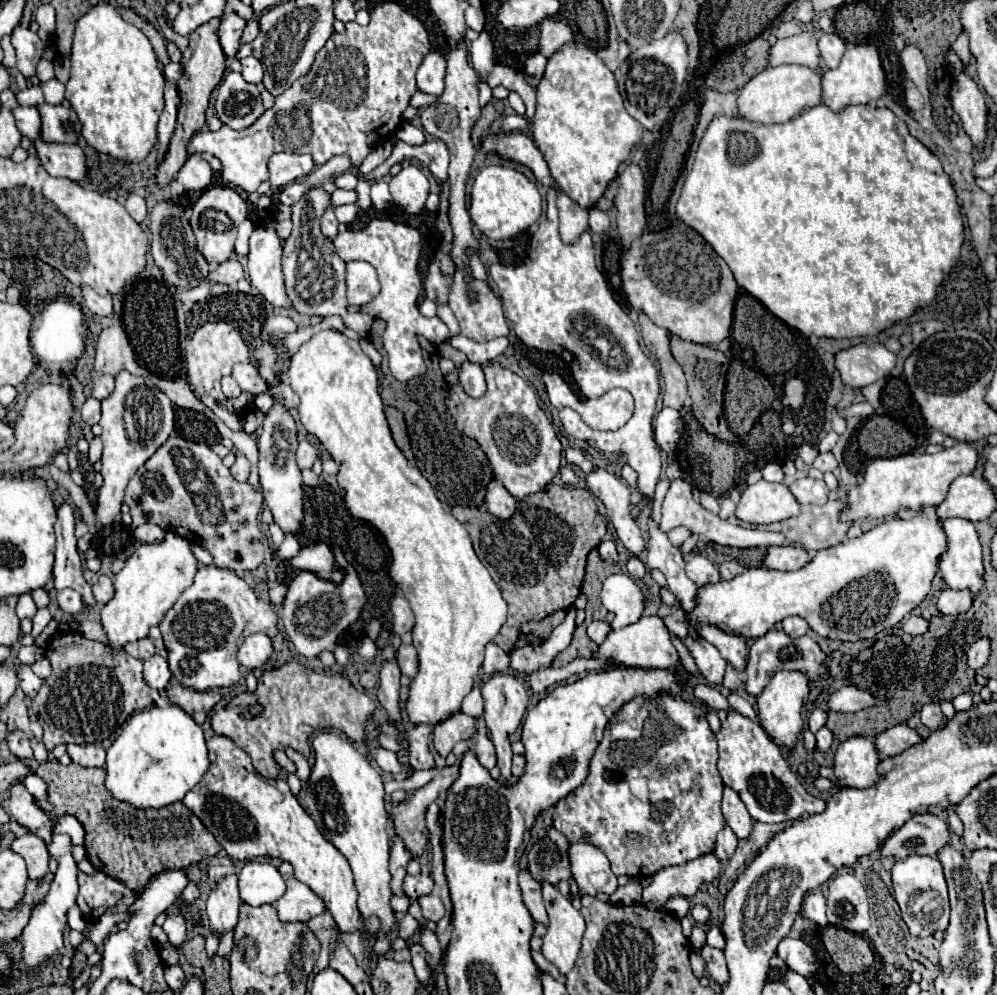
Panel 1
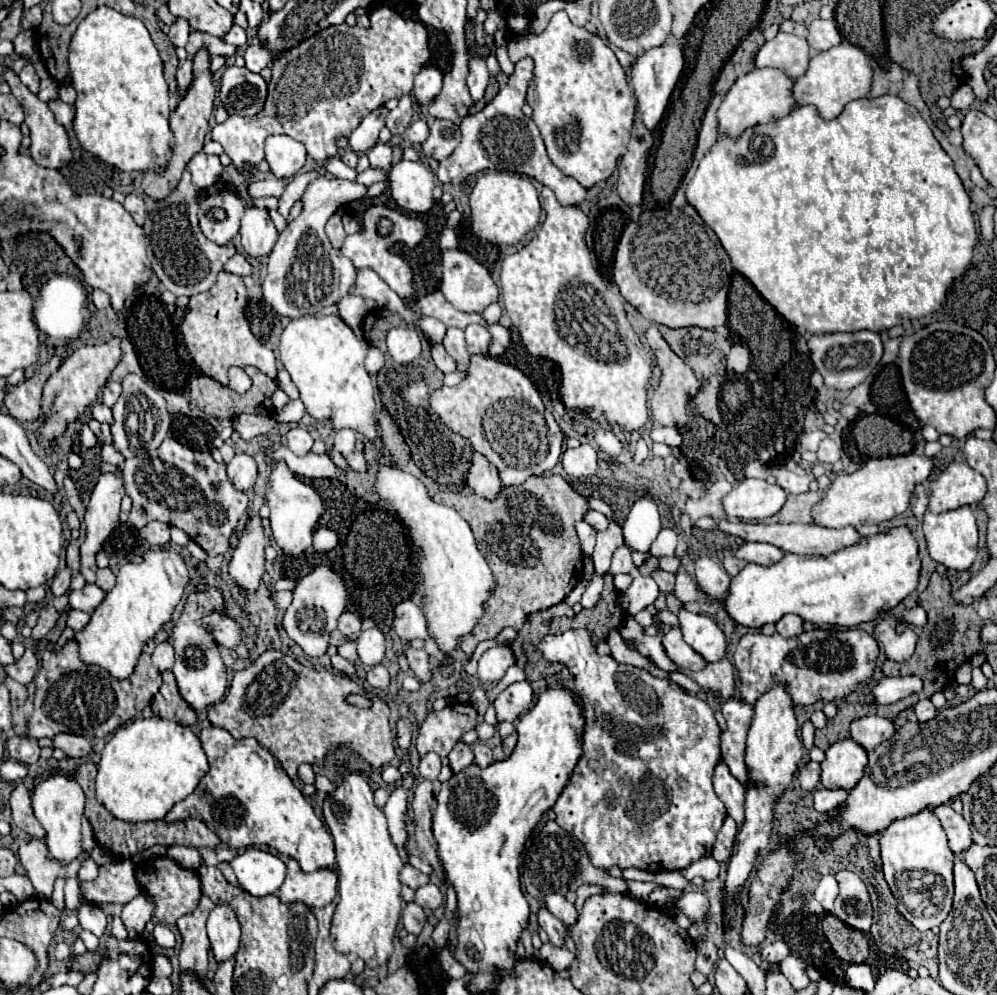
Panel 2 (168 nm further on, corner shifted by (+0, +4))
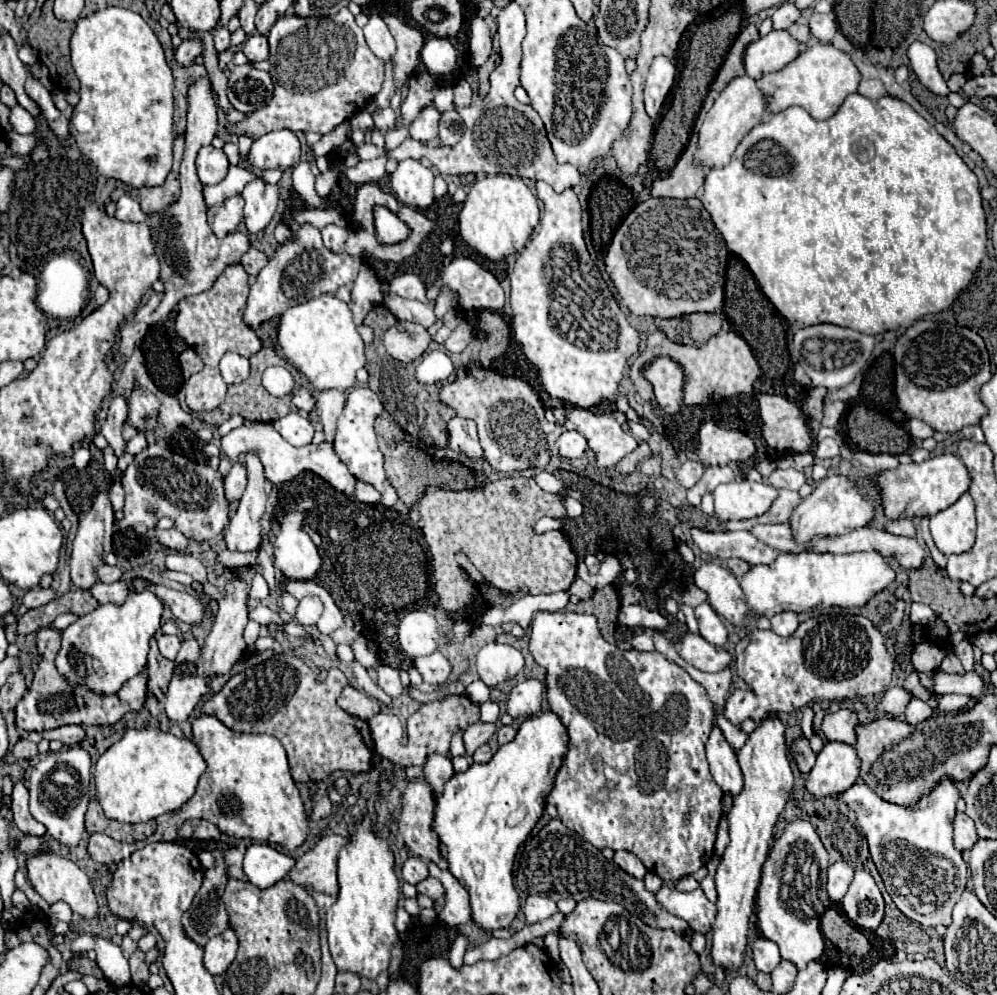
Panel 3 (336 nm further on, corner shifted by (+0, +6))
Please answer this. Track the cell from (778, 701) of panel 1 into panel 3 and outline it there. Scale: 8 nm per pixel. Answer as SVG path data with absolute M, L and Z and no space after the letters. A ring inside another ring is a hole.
M767 716L761 720L755 730L749 734L749 740L745 746L737 752L739 766L745 778L743 792L733 800L733 808L729 810L729 846L725 854L721 856L721 864L717 868L715 884L717 884L717 918L713 924L713 946L711 946L711 958L717 966L737 970L743 962L743 952L747 946L747 928L749 928L749 918L753 914L753 902L755 902L755 892L759 886L761 878L761 868L765 864L765 858L769 856L769 844L773 838L773 828L779 818L779 814L785 808L785 802L791 796L793 788L793 770L791 770L791 760L787 756L787 746L785 746L785 730L787 726L777 718L777 716Z

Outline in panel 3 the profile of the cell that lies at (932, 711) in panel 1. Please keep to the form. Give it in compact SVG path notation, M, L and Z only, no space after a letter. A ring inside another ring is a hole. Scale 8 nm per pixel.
M913 698L913 700L909 702L909 706L905 708L905 722L917 724L917 722L927 720L931 714L933 714L931 706L927 706L927 704L925 704L923 700L919 700L919 698Z

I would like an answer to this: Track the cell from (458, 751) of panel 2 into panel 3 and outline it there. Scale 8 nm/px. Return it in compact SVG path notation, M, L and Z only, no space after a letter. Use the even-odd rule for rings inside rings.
M477 722L473 726L469 726L463 734L463 742L465 742L465 752L467 752L467 758L471 760L475 748L479 748L481 744L485 744L491 736L495 734L495 724L483 724L483 722Z

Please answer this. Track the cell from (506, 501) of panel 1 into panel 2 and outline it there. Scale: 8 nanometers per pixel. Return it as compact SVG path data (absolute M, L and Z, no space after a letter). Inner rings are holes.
M473 452L471 466L467 470L467 484L479 496L493 500L501 490L501 480L497 476L497 468L485 460L479 452Z

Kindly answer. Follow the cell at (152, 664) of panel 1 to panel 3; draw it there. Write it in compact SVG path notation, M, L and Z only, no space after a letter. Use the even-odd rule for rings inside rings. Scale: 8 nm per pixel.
M157 634L157 646L159 646L161 656L165 656L167 660L175 660L175 656L179 652L179 646L181 646L181 640L179 640L179 636Z

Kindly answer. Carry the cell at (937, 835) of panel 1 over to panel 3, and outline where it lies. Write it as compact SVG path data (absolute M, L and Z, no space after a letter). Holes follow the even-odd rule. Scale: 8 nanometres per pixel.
M957 812L955 822L953 822L953 838L957 850L969 850L977 842L977 832L973 820L965 812Z

